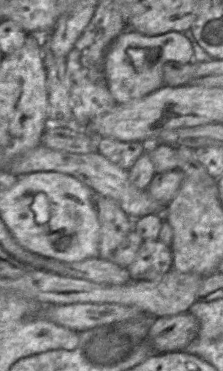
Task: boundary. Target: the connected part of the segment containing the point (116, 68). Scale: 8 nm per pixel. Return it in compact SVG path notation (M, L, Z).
M125 29L111 44L105 57L105 74L109 90L116 103L142 98L164 85L163 65L174 61L192 63L194 50L183 32L167 32L149 36Z

